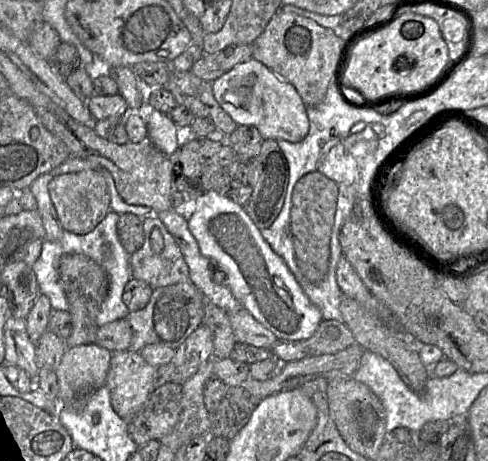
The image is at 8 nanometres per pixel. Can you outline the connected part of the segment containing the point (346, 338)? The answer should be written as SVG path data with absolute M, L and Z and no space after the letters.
M323 319L315 333L305 340L305 349L309 355L327 355L345 350L355 344L349 328L338 320Z

